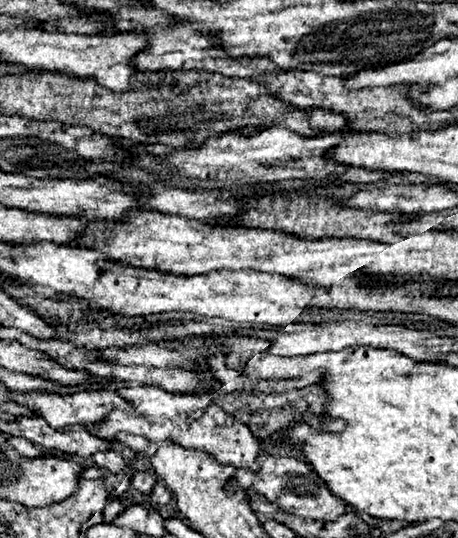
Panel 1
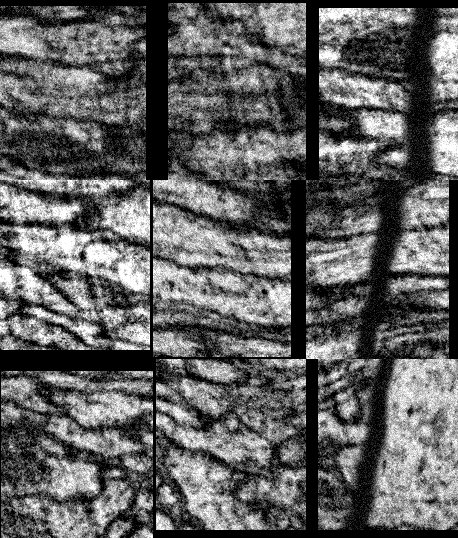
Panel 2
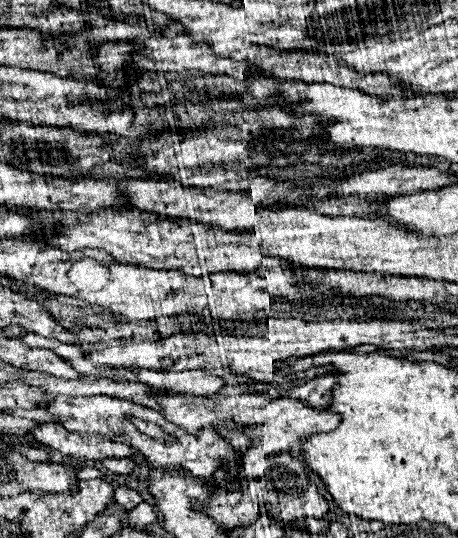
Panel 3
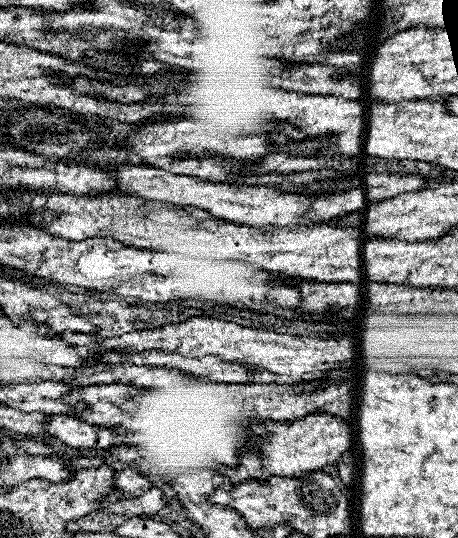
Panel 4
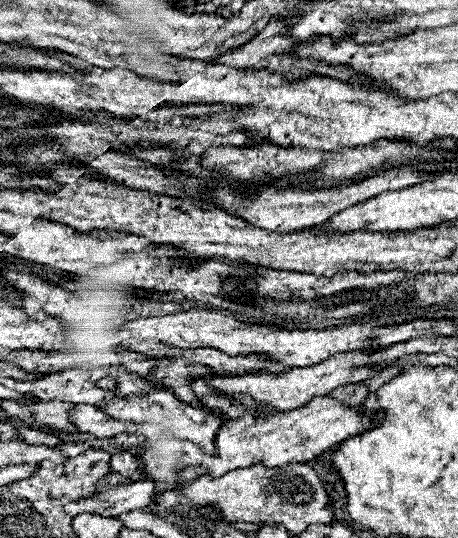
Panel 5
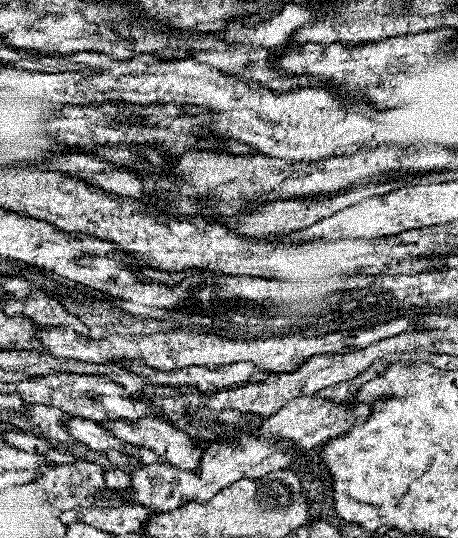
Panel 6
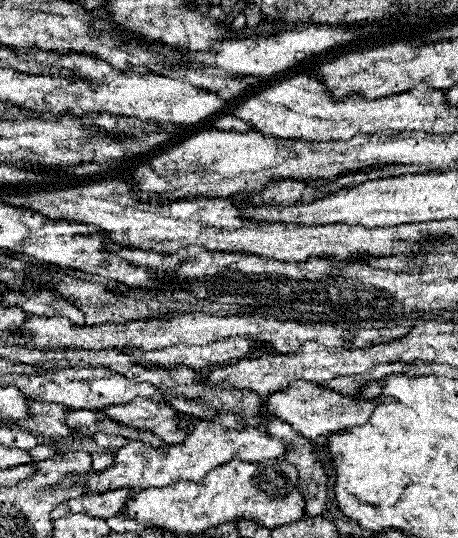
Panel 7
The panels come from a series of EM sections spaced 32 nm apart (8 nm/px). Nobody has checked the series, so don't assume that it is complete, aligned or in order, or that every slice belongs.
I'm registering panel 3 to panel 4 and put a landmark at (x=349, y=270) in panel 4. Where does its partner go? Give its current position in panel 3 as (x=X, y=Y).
(x=336, y=256)

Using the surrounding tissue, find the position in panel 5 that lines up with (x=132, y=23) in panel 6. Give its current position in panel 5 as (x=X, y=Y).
(x=104, y=31)

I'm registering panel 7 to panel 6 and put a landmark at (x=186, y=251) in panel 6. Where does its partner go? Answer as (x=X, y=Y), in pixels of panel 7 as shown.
(x=185, y=230)

